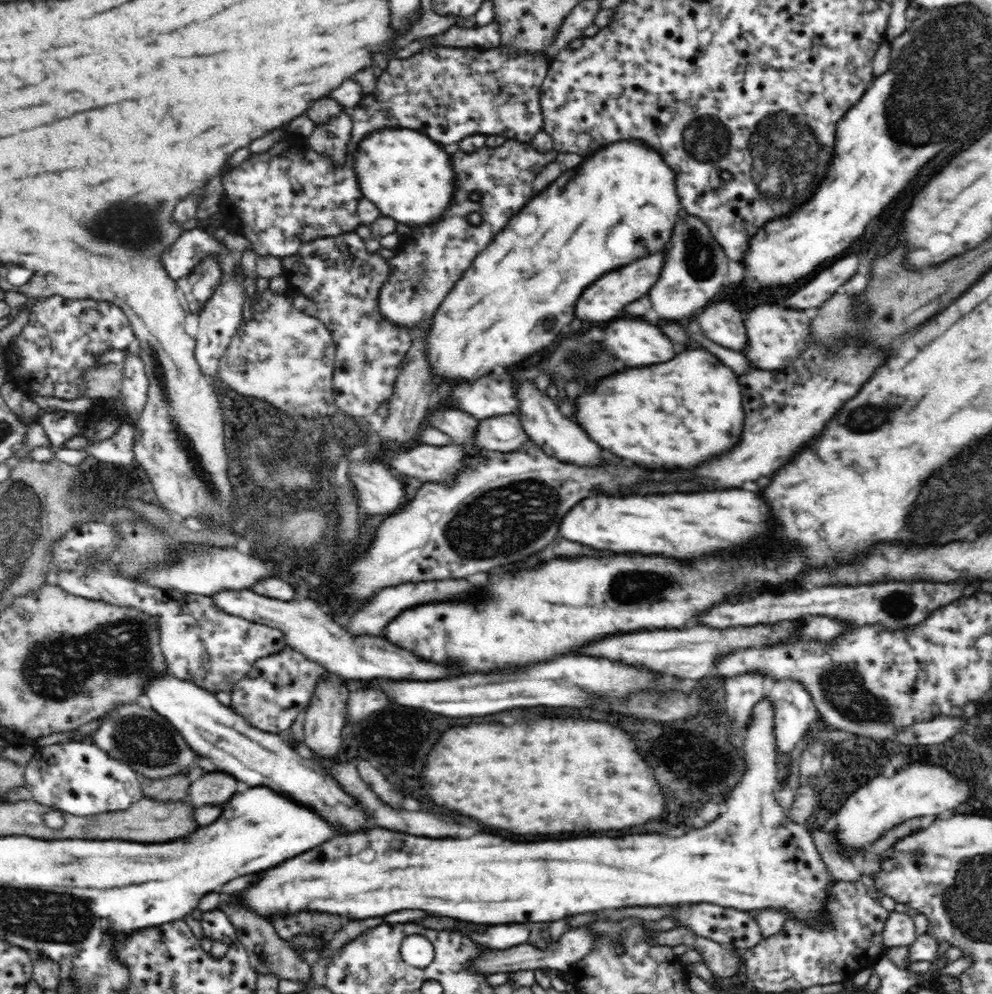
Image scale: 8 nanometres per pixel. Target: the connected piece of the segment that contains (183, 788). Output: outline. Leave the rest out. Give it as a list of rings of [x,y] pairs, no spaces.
[[[189,774],[175,775],[174,777],[149,781],[142,779],[142,794],[154,801],[176,802],[185,801],[188,798],[188,790],[191,782]]]

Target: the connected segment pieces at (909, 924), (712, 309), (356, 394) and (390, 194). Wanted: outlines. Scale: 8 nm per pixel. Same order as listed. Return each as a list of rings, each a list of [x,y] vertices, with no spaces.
[[[903,908],[892,911],[884,924],[882,939],[885,948],[908,946],[916,938],[913,917],[905,913]]]
[[[708,304],[702,314],[696,314],[696,322],[704,330],[704,334],[716,344],[732,350],[738,350],[738,346],[742,346],[742,316],[732,304]]]
[[[356,231],[341,235],[326,235],[304,243],[294,254],[282,258],[283,276],[287,280],[285,295],[302,312],[318,318],[330,331],[335,344],[335,366],[333,389],[335,405],[350,417],[374,414],[382,404],[393,398],[394,384],[400,374],[404,356],[410,350],[412,330],[405,326],[394,326],[382,316],[378,309],[378,294],[382,293],[391,274],[390,264],[378,251],[368,252]]]
[[[382,130],[382,134],[366,138],[362,154],[354,152],[354,169],[358,176],[358,185],[362,188],[362,196],[366,192],[366,199],[378,205],[382,216],[392,217],[409,226],[429,226],[432,222],[437,222],[446,213],[448,202],[452,202],[456,190],[456,172],[452,168],[450,154],[442,146],[438,146],[434,139],[414,130]]]

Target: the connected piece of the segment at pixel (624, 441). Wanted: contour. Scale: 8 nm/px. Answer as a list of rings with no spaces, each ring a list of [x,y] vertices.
[[[688,348],[672,360],[646,368],[628,368],[604,378],[594,390],[576,398],[574,420],[600,446],[622,454],[644,468],[696,468],[704,460],[726,452],[726,446],[743,431],[742,398],[736,374],[704,348]]]

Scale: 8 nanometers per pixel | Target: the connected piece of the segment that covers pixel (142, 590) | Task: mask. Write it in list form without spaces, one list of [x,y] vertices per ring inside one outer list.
[[[82,522],[54,544],[52,564],[58,568],[58,572],[56,576],[48,576],[48,582],[64,588],[70,594],[94,600],[98,598],[114,606],[132,606],[150,616],[156,616],[160,620],[160,650],[166,658],[168,672],[176,678],[193,682],[212,694],[220,690],[231,694],[233,684],[245,677],[258,659],[276,654],[286,646],[284,633],[278,627],[223,612],[215,606],[210,596],[158,590],[148,584],[142,586],[118,576],[110,564],[96,564],[94,568],[88,568],[86,562],[80,562],[90,550],[110,554],[116,544],[118,536],[110,530],[108,524]]]

